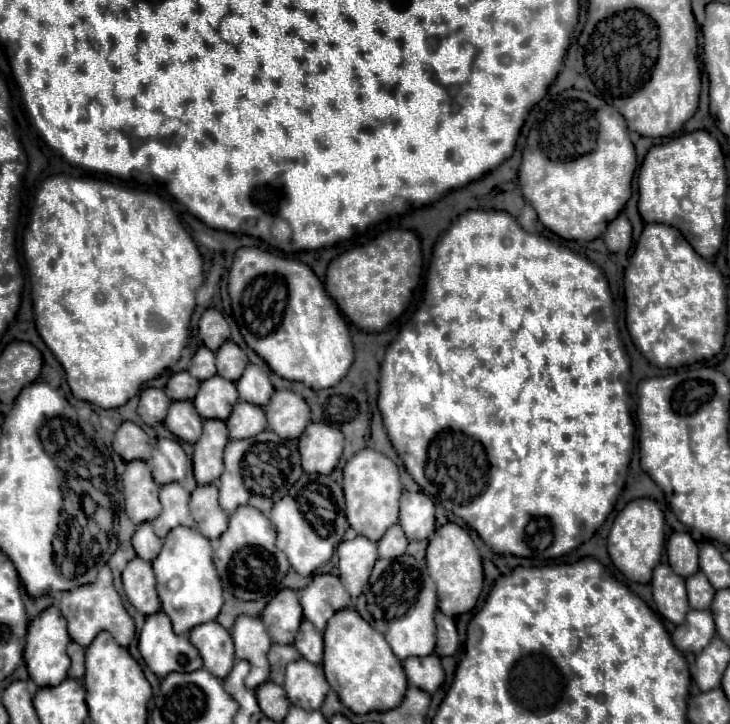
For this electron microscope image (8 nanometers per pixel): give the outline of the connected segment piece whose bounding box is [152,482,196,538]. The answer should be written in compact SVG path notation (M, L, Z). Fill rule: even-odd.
M178 482L160 486L160 502L164 510L152 522L152 528L156 530L158 538L166 538L168 530L176 526L192 526L192 528L196 526L188 508L188 498L190 498L190 492Z

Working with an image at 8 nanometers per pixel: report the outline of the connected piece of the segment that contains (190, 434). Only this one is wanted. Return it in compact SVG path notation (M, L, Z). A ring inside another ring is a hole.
M172 402L164 426L184 442L198 442L202 434L202 418L196 414L192 402Z

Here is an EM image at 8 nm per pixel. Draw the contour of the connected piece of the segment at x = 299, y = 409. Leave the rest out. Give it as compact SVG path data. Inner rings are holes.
M290 390L274 392L268 406L264 406L268 426L282 438L300 438L304 426L310 422L308 404Z

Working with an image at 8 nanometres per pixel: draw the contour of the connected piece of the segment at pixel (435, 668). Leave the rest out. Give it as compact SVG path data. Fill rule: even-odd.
M436 654L424 656L424 658L406 658L404 660L404 672L408 678L408 684L434 694L442 682L444 682L444 670L440 664L440 658Z

